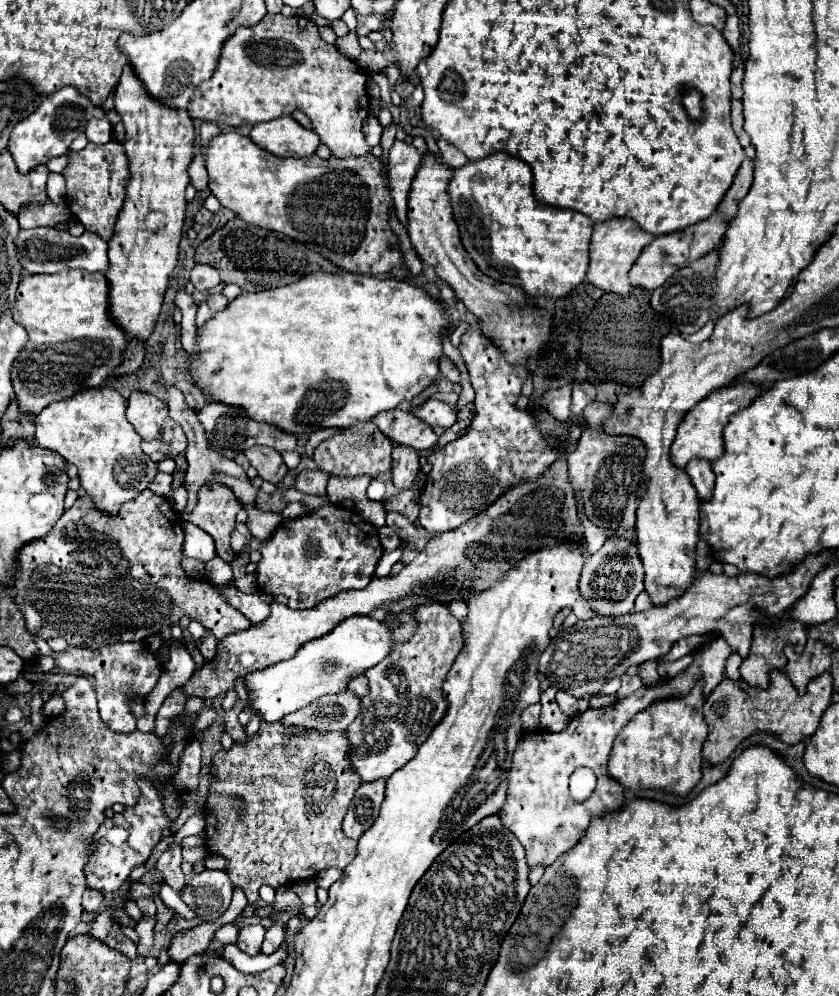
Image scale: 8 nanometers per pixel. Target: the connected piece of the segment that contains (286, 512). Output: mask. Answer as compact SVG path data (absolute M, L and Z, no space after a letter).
M290 502L286 508L282 511L282 517L285 518L294 518L294 516L304 516L304 514L309 514L309 509L300 504L300 502Z

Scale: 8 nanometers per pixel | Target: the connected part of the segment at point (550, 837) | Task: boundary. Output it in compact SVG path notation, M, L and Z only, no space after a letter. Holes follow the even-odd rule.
M716 638L712 642L706 642L700 648L694 662L676 678L662 680L656 688L642 686L634 694L626 696L624 700L616 700L608 708L588 708L584 714L574 716L562 732L538 730L534 734L522 736L522 744L518 744L518 752L514 752L514 768L510 772L508 800L502 806L502 824L512 834L516 834L516 838L526 848L526 860L530 866L534 864L550 866L560 854L570 850L584 836L584 828L588 826L590 816L604 814L608 812L608 808L614 810L632 798L630 792L620 786L620 782L608 776L608 756L622 726L626 726L636 712L648 708L654 700L668 696L682 696L690 692L690 688L698 678L704 678L704 694L708 696L724 678L724 664L732 652L734 650L722 638ZM592 762L602 764L602 770L596 768L598 786L586 802L576 804L568 794L570 774L574 772L574 768L580 766L590 768Z

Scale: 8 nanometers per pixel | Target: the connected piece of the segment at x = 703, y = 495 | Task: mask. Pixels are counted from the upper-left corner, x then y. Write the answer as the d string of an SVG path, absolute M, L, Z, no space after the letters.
M690 460L692 464L686 466L686 474L690 476L690 482L694 484L698 498L710 500L712 498L712 490L714 490L714 472L710 468L710 464L702 464L702 460Z

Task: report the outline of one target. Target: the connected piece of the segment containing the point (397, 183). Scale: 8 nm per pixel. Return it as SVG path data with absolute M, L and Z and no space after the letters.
M396 140L390 148L390 162L388 162L388 176L390 186L394 188L394 206L396 216L406 226L406 214L408 214L408 194L412 180L422 164L422 154L414 148L414 144L408 144L404 140Z

